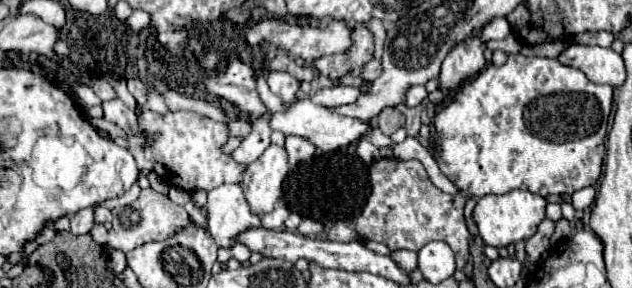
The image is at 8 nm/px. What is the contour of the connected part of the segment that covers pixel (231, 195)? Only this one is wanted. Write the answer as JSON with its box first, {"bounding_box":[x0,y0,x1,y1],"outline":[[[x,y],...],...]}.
{"bounding_box":[208,185,262,249],"outline":[[[220,185],[208,193],[208,227],[220,249],[230,249],[238,243],[238,235],[248,229],[262,227],[262,221],[252,213],[240,185]]]}

